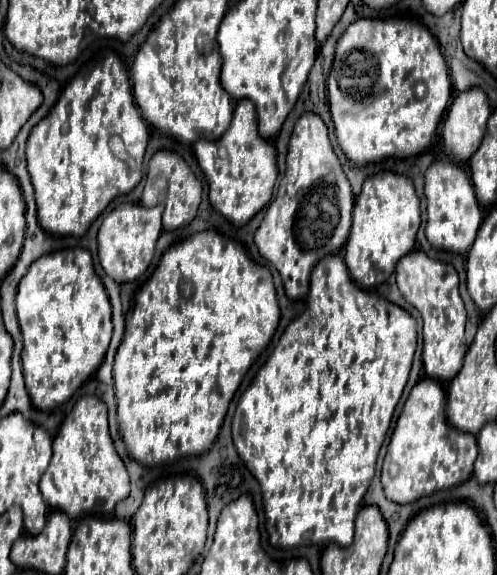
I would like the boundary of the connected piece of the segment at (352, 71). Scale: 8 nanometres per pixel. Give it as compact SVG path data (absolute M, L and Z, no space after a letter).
M358 19L338 41L334 65L328 77L328 105L336 125L338 143L358 167L380 159L406 159L422 153L448 107L452 83L448 67L434 35L420 23L410 19Z

